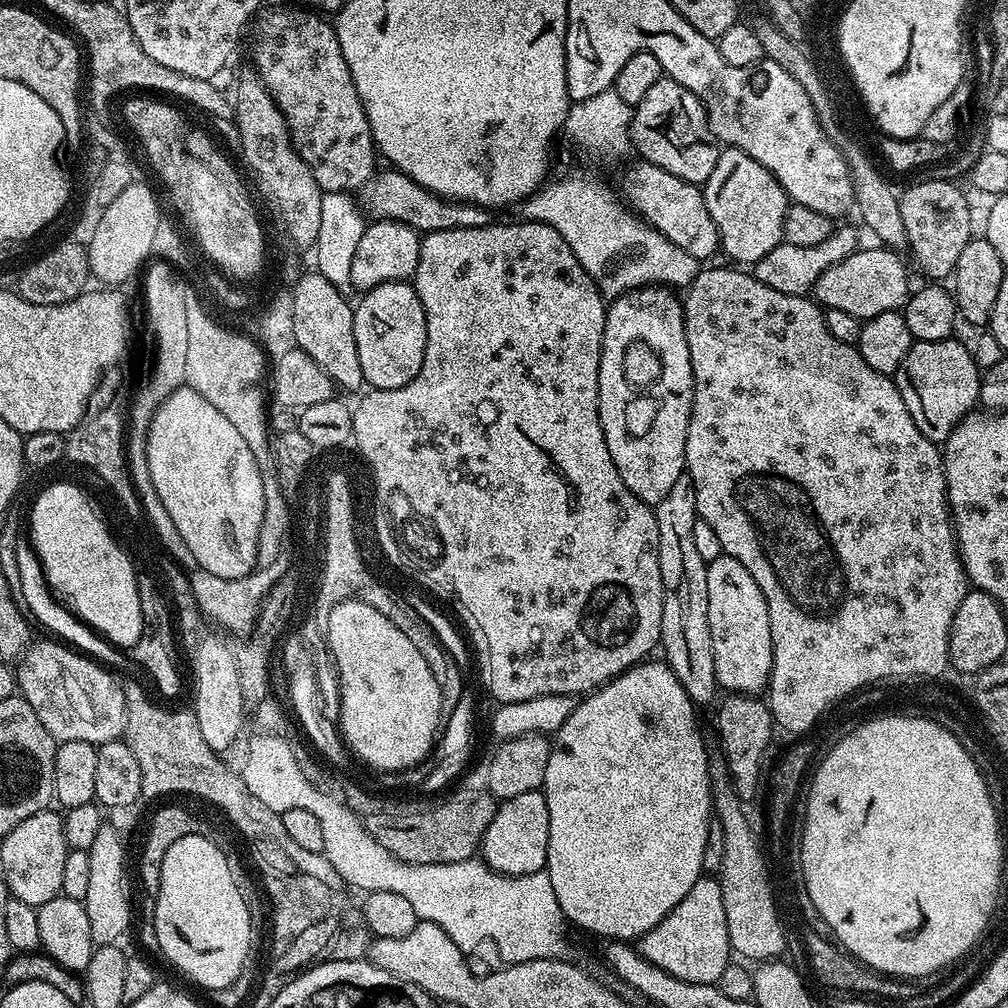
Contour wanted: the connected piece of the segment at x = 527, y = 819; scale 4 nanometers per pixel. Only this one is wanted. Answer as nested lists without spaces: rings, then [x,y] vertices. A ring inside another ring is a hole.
[[[543,791],[518,794],[518,798],[510,798],[497,807],[482,841],[482,859],[488,867],[504,876],[542,872],[548,863],[549,838],[550,814]]]

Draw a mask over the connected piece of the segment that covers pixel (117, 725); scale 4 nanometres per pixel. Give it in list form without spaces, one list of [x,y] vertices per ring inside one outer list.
[[[37,639],[29,644],[28,649],[24,651],[22,663],[16,668],[19,695],[24,697],[24,701],[31,706],[34,714],[38,714],[38,722],[42,722],[42,726],[46,726],[46,730],[50,730],[50,734],[58,742],[77,740],[99,746],[111,740],[121,739],[127,724],[127,704],[124,701],[124,688],[121,682],[119,684],[111,676],[113,673],[96,660],[55,639],[47,639]]]

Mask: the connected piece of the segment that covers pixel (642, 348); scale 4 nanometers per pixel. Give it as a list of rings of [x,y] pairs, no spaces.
[[[636,288],[607,305],[598,386],[600,425],[622,482],[643,504],[660,504],[670,486],[685,475],[684,447],[692,413],[684,305],[673,289]]]

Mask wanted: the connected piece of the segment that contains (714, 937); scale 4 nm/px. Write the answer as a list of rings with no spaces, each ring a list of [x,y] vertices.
[[[705,875],[694,882],[690,894],[686,894],[686,898],[682,898],[682,902],[654,926],[654,930],[640,937],[638,951],[654,962],[654,966],[674,974],[674,978],[695,984],[716,984],[734,956],[719,879],[715,875]]]

